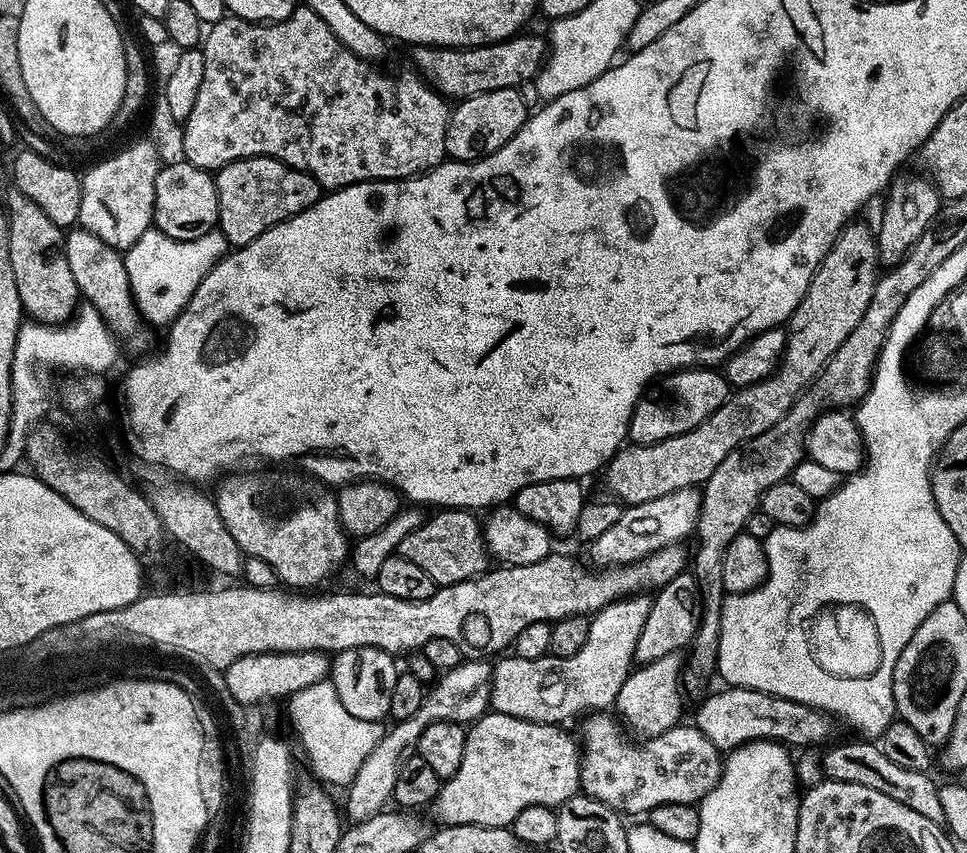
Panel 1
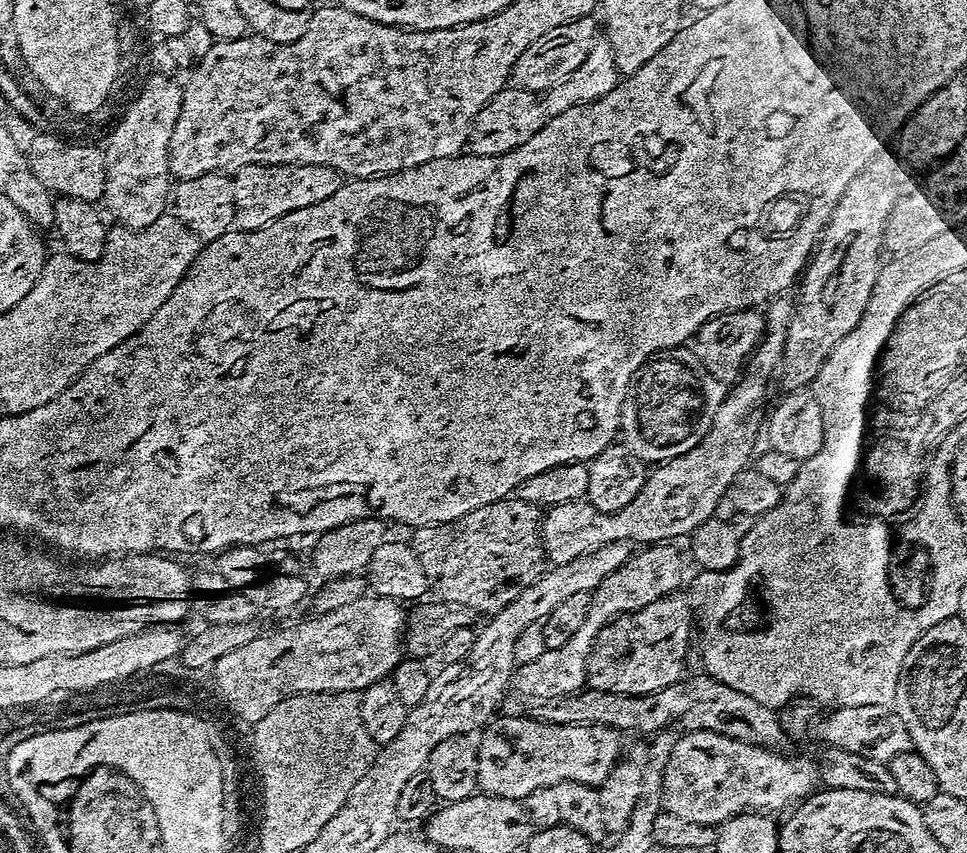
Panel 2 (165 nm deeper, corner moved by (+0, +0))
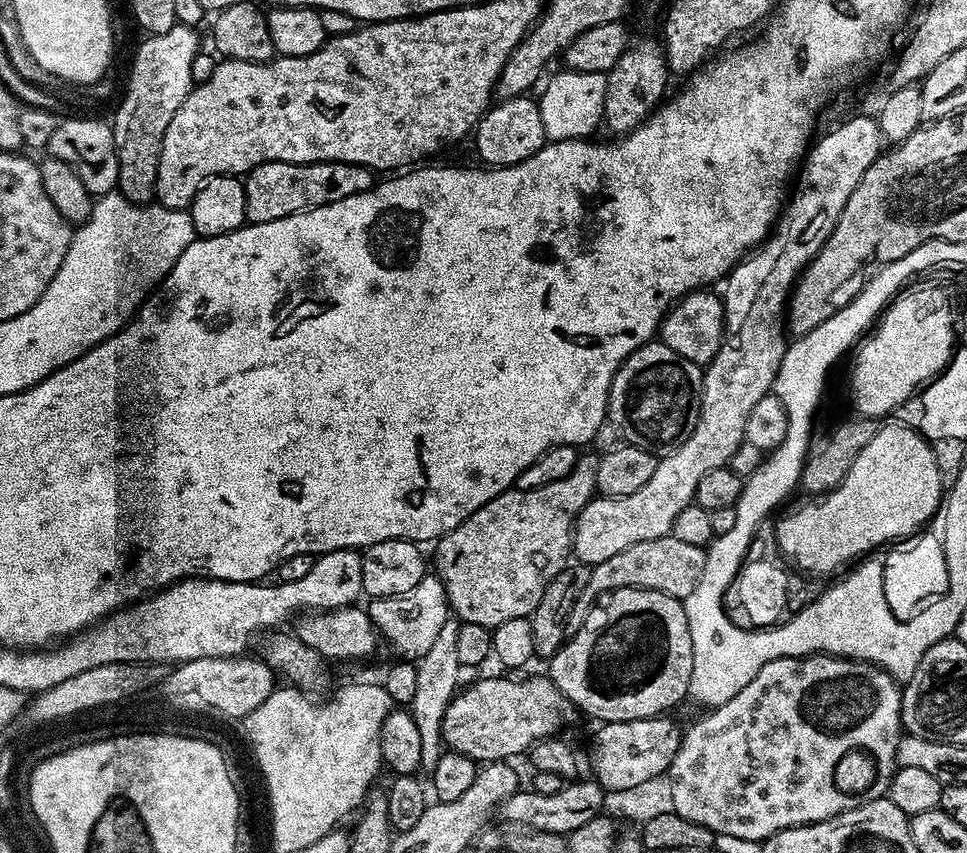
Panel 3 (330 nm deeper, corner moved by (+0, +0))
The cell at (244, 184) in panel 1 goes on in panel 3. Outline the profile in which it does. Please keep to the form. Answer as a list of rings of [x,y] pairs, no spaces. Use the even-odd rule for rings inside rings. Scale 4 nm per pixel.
[[[266,162],[257,168],[251,168],[243,181],[246,190],[246,221],[250,224],[261,224],[286,218],[290,214],[314,210],[330,202],[342,202],[342,198],[350,198],[350,194],[362,194],[372,188],[374,172],[366,166],[346,162]]]

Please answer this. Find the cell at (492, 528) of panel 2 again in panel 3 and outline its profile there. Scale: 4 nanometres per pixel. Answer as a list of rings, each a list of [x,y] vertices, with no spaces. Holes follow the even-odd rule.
[[[581,455],[574,470],[558,482],[550,482],[550,486],[538,486],[538,490],[522,490],[513,486],[507,492],[498,494],[498,498],[486,502],[486,506],[474,510],[470,518],[435,541],[434,572],[446,590],[448,607],[455,619],[494,629],[502,626],[502,622],[510,622],[510,618],[532,615],[546,586],[550,586],[550,578],[570,563],[573,555],[572,529],[576,527],[580,511],[597,495],[596,462],[595,455]]]

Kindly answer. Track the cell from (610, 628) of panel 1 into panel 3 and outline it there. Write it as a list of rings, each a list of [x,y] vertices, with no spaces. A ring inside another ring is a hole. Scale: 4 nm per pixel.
[[[671,534],[654,538],[650,542],[634,542],[634,546],[626,546],[626,550],[614,554],[614,558],[606,558],[606,562],[592,568],[586,590],[578,594],[578,603],[574,610],[570,610],[569,633],[579,630],[588,616],[590,606],[595,605],[605,594],[617,592],[620,588],[649,588],[677,598],[688,596],[690,590],[698,586],[698,578],[702,578],[705,555],[704,548],[686,546],[686,542],[678,542],[678,538]]]

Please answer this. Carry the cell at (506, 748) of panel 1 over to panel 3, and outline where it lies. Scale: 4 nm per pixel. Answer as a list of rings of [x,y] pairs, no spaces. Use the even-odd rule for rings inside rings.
[[[667,715],[651,716],[645,720],[601,723],[592,740],[592,772],[597,784],[605,793],[627,790],[641,785],[655,776],[663,776],[672,767],[680,749],[682,728]]]

